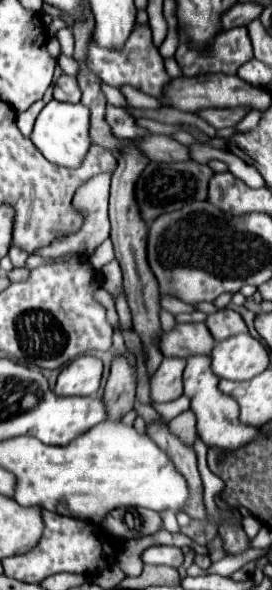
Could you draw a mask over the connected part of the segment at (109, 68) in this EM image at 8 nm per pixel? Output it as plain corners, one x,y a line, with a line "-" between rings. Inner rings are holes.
135,24
135,30
131,32
131,38
127,38
123,50
107,50
107,48
101,48
95,44
93,40
93,34
89,38
89,46
87,46
87,56
85,56
85,62
87,62
87,68
93,70
103,82
119,88
123,84
131,84
139,90
143,90
145,94
149,96
155,96
159,98
161,92
163,92
163,86
171,80
165,72
165,66
163,66
163,58
159,54
159,50
155,50
155,46
151,44
151,28
149,24

